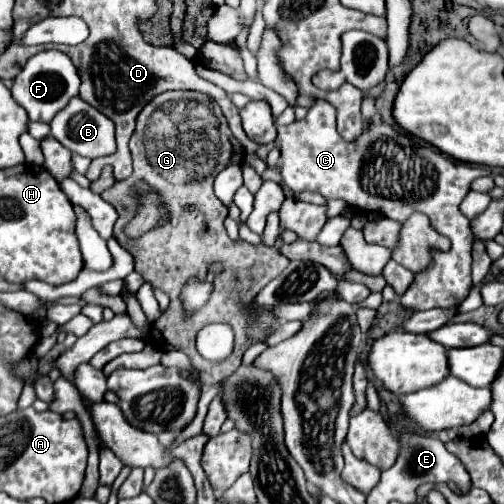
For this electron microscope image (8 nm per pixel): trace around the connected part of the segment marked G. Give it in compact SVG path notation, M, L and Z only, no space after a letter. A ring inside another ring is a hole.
M163 92L155 96L137 116L137 126L129 140L133 176L113 184L101 194L119 212L119 220L115 222L115 238L133 254L135 270L143 276L145 282L163 290L171 298L171 304L163 316L151 324L153 344L157 344L161 350L185 352L191 364L199 368L201 380L207 386L225 380L239 368L243 352L249 344L255 344L253 332L261 328L257 320L249 320L249 300L253 300L261 288L265 288L289 266L289 260L275 248L235 242L223 228L228 208L213 194L213 180L229 164L241 164L243 148L237 144L235 152L235 144L237 142L229 130L227 120L213 100L205 100L203 94L197 92ZM197 102L201 102L205 108L193 108ZM139 180L145 180L159 194L169 212L169 218L165 224L145 232L143 236L129 238L125 236L125 226L139 208L139 190L135 188L135 182ZM209 260L225 260L225 272L213 278L213 292L207 304L193 316L185 316L179 294L191 278L205 278L205 264L209 264ZM213 322L227 322L235 332L233 352L221 362L209 362L195 350L197 332Z

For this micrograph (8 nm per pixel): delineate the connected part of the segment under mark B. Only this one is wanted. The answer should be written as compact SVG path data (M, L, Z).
M79 96L69 104L69 108L63 108L51 122L51 134L73 154L87 156L87 158L101 158L111 156L117 152L115 146L115 124L105 114L95 110L93 106L85 104Z

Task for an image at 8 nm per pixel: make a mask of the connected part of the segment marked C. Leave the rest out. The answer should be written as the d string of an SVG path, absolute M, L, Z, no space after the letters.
M321 102L309 108L309 114L301 122L293 122L289 126L279 126L279 150L281 150L281 180L283 186L287 186L295 196L301 192L319 192L321 196L329 198L343 198L351 206L355 206L361 212L381 212L383 216L391 220L405 222L413 212L423 212L429 216L431 226L445 238L451 240L451 250L449 252L433 252L433 264L421 272L415 274L415 282L411 288L405 292L401 298L401 304L405 308L411 308L415 312L419 310L429 310L429 308L449 308L461 302L471 288L471 232L469 232L469 220L467 216L459 210L459 204L471 190L471 182L479 178L479 174L487 174L485 168L473 166L473 164L455 164L453 158L437 150L435 146L427 144L421 138L411 136L397 124L387 124L387 122L371 122L363 134L347 142L339 136L337 126L335 126L335 114L333 106Z

